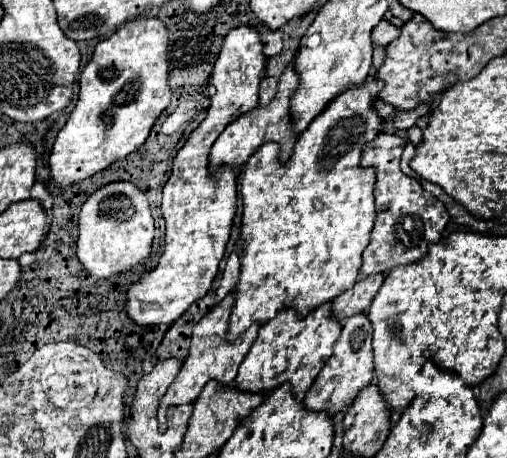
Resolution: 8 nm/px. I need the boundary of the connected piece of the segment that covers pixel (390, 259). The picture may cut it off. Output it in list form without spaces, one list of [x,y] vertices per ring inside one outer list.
[[[379,132],[375,140],[371,140],[361,152],[359,166],[373,168],[377,176],[375,180],[377,218],[371,232],[371,242],[363,252],[363,264],[359,270],[361,276],[387,274],[395,266],[419,262],[419,258],[425,258],[429,244],[441,240],[441,234],[449,222],[445,206],[433,194],[425,192],[417,180],[401,172],[399,168],[401,152],[403,152],[403,138],[385,132]]]

